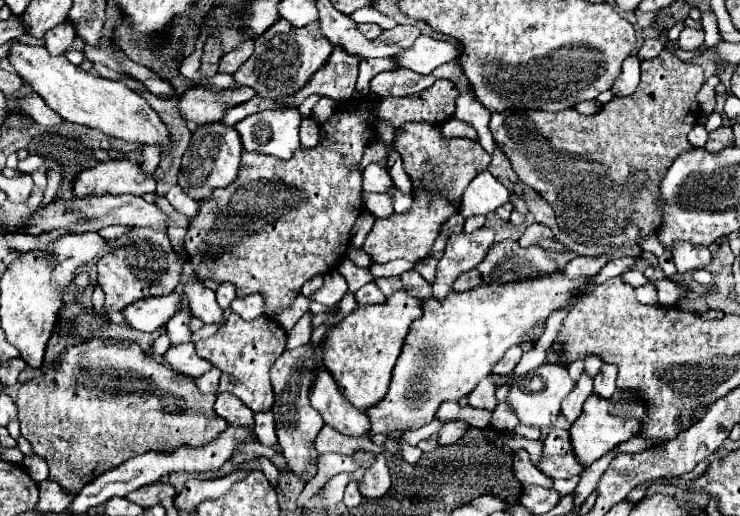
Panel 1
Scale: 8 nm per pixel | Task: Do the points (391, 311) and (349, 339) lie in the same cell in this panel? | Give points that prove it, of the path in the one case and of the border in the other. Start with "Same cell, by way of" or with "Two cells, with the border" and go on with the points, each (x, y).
Same cell, by way of (358, 333)

